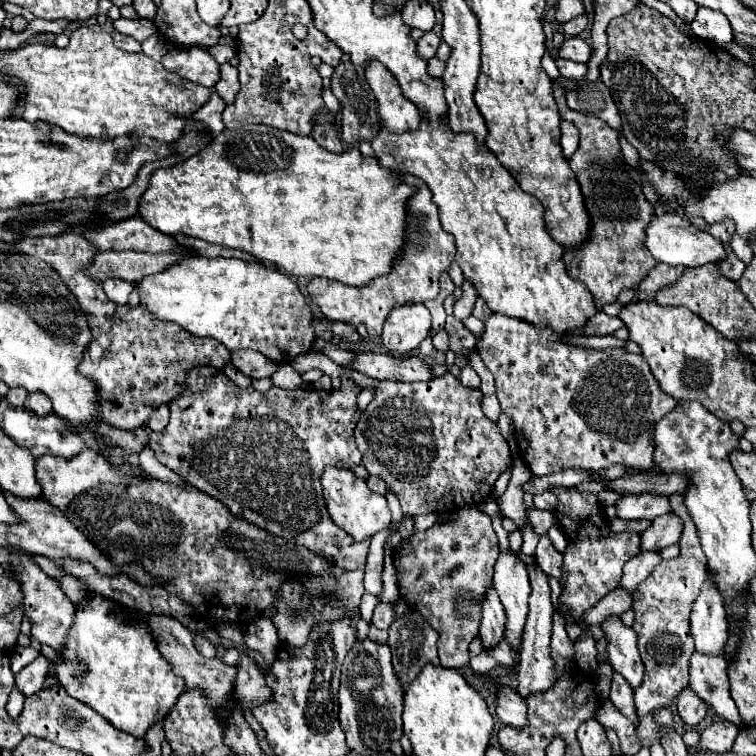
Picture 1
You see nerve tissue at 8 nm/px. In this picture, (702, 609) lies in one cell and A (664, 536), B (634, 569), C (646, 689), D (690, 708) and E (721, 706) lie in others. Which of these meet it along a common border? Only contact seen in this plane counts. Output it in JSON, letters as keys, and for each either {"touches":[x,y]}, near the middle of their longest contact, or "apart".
{"A":"apart","B":"apart","C":{"touches":[690,614]},"D":"apart","E":{"touches":[708,653]}}

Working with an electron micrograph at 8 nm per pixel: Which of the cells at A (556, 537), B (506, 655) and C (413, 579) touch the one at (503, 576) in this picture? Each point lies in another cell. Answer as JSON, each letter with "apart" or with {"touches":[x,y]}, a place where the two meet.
{"A":"apart","B":{"touches":[510,643]},"C":{"touches":[493,568]}}

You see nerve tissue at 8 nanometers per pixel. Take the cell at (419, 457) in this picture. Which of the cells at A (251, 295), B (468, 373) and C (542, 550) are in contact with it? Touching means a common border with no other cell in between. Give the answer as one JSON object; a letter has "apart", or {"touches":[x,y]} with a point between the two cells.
{"A":{"touches":[300,354]},"B":{"touches":[465,385]},"C":"apart"}

